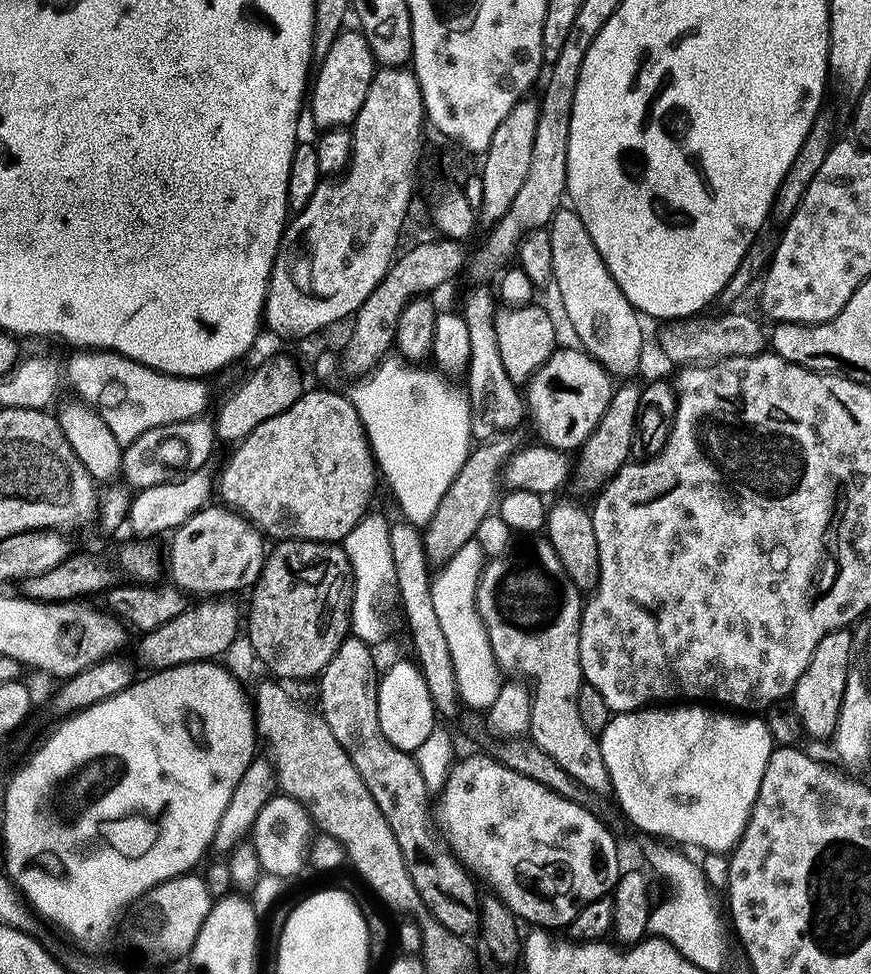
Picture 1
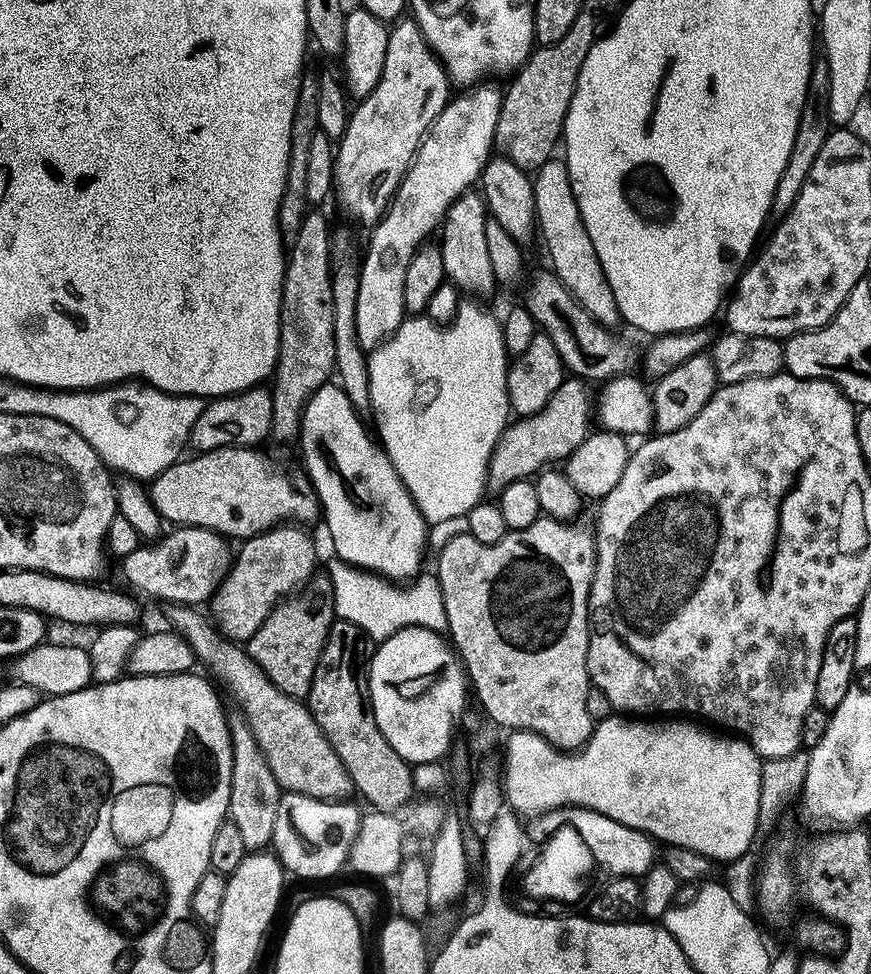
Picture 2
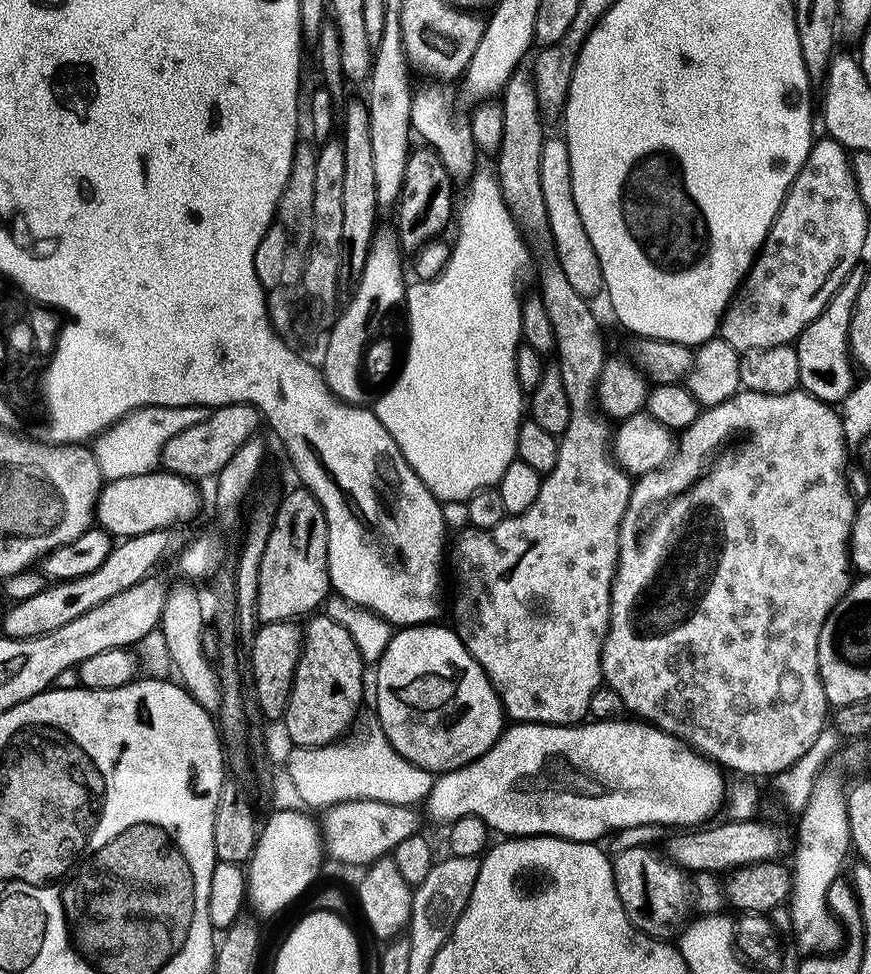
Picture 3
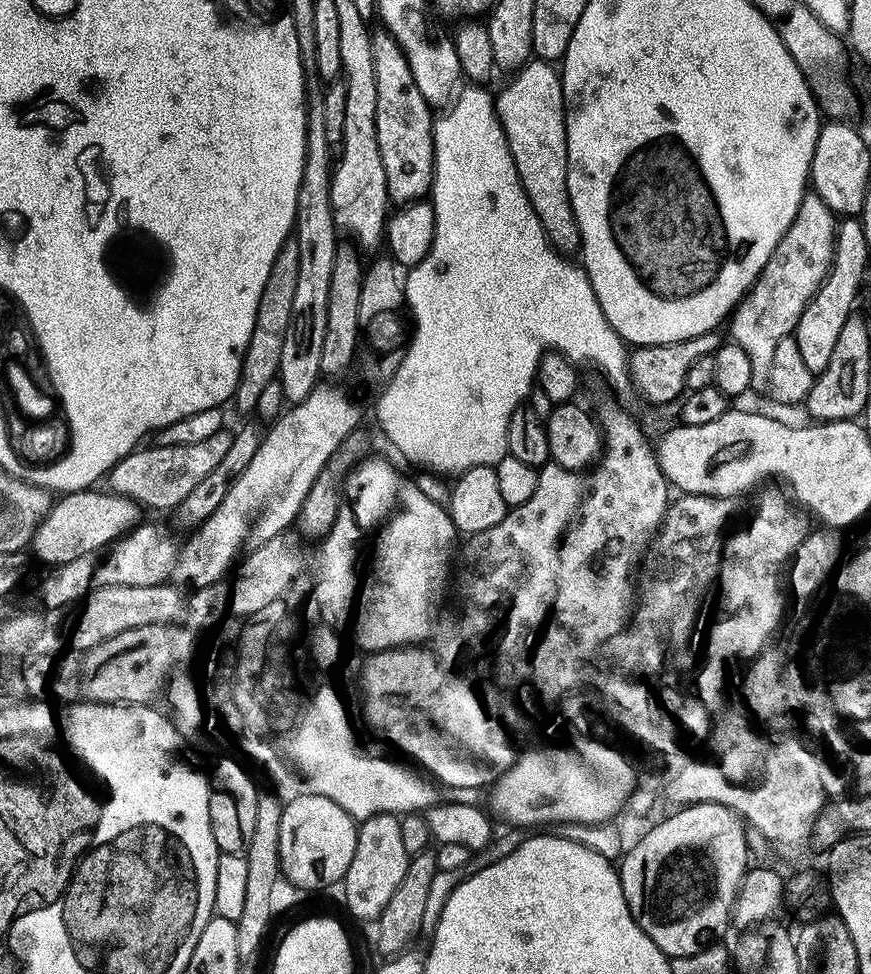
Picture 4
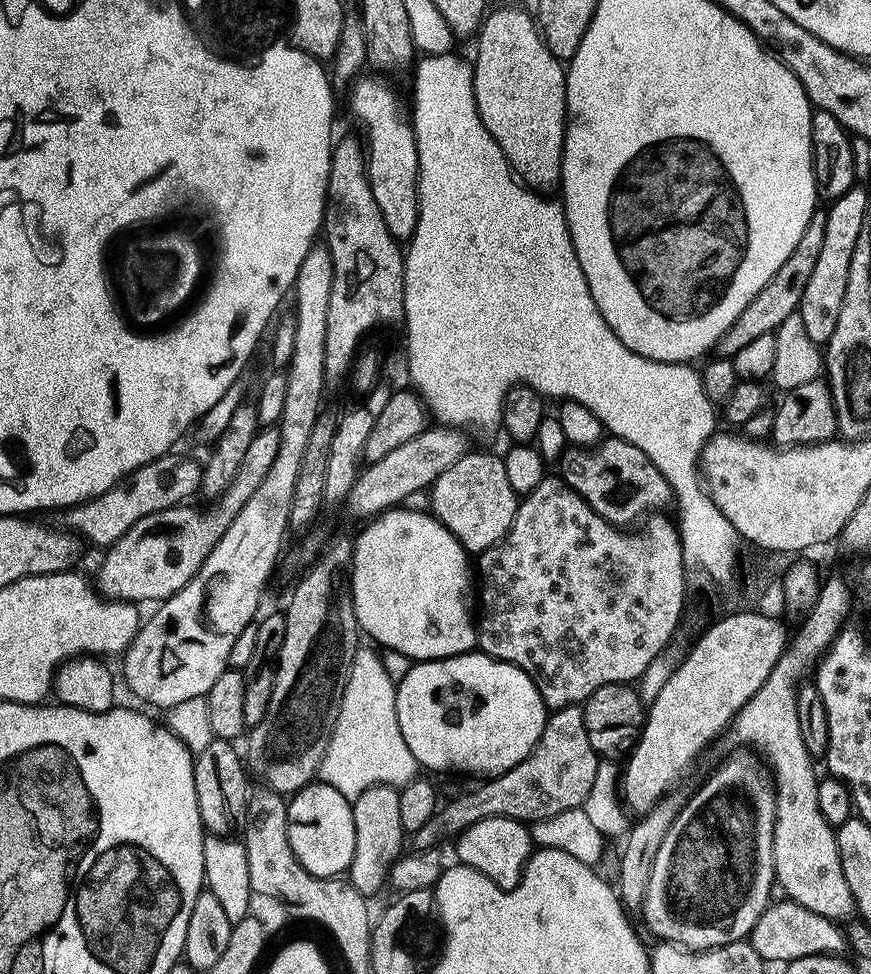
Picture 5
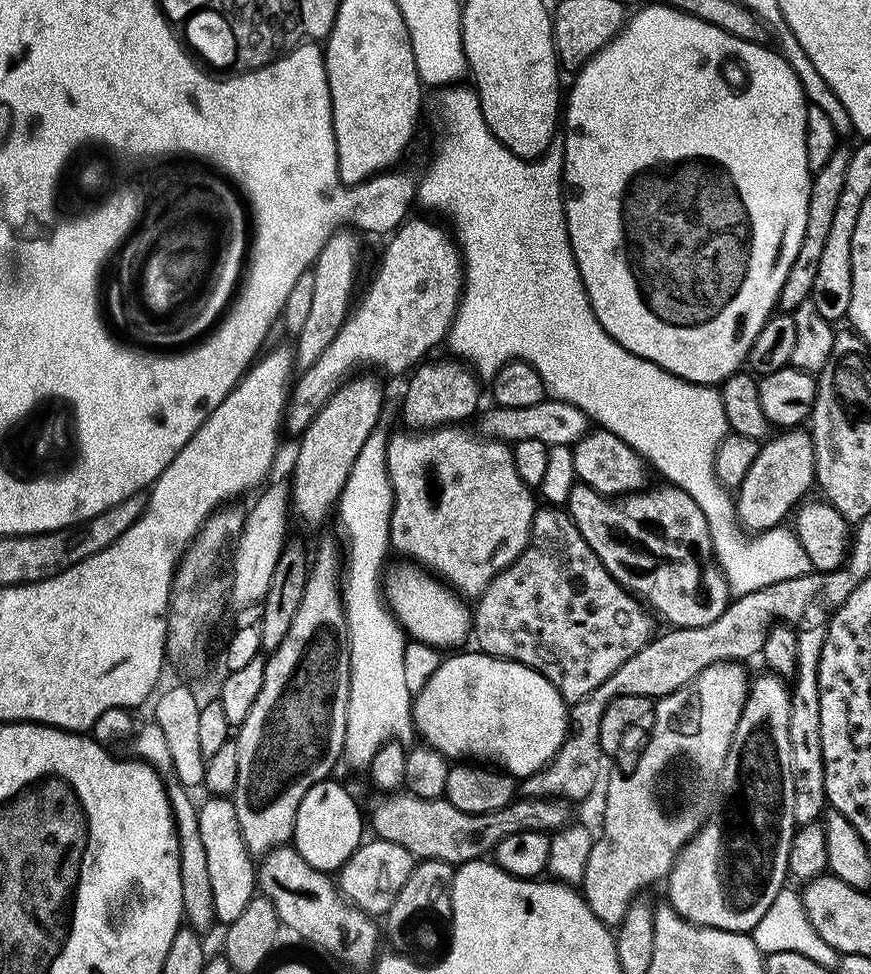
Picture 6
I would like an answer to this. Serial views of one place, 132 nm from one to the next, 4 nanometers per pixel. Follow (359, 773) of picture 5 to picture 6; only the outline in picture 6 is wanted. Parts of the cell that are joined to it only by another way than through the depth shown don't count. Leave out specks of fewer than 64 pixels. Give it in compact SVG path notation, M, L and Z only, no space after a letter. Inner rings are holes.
M388 396L388 404L382 402L382 410L378 414L378 422L374 430L370 430L370 438L362 445L358 458L354 458L354 466L350 466L350 474L346 478L346 486L342 490L339 501L334 508L335 515L340 515L340 528L348 539L346 563L342 568L342 599L344 617L348 623L348 657L350 658L350 694L348 695L348 713L346 714L346 742L344 743L345 761L349 760L360 770L367 769L368 764L378 754L381 746L390 740L403 737L407 728L413 727L412 702L414 692L410 686L410 676L404 665L406 633L392 614L392 609L382 599L382 573L385 571L384 559L390 553L390 537L392 534L392 483L388 477L388 445L390 443L390 427L402 412L402 396Z

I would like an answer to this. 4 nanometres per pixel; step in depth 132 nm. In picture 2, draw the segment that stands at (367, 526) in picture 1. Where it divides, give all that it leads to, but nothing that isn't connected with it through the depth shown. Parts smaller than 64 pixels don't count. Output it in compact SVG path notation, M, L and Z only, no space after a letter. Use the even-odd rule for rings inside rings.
M340 557L330 558L325 571L331 578L337 619L354 622L375 643L379 644L399 629L409 627L430 629L439 633L447 631L444 595L440 579L435 573L422 572L415 577L414 583L400 587L376 573L355 568Z

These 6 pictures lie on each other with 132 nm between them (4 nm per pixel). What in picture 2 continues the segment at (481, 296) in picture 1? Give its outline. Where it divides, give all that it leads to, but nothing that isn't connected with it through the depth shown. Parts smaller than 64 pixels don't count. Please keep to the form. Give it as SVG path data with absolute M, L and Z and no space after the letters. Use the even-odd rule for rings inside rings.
M469 190L451 204L450 210L442 221L439 245L445 277L456 285L459 291L472 294L488 294L496 288L493 266L486 247L485 220L487 204L474 190Z

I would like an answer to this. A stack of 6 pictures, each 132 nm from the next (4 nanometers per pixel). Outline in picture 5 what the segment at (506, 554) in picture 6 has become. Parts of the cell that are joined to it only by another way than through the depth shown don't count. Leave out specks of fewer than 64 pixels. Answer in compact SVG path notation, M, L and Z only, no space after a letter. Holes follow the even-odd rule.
M469 451L437 478L430 493L436 519L453 532L469 554L479 554L499 544L516 517L518 497L506 478L506 466L499 455Z

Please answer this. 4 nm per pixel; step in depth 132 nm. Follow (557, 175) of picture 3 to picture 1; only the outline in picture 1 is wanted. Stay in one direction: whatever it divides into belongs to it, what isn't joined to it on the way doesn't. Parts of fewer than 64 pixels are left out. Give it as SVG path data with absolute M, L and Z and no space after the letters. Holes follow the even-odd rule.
M561 206L554 213L550 227L553 272L551 283L560 295L564 316L577 336L579 347L589 352L613 376L613 378L632 378L640 368L640 355L644 352L644 328L640 325L641 313L622 294L618 282L606 270L594 238L590 238L582 218L568 206Z

